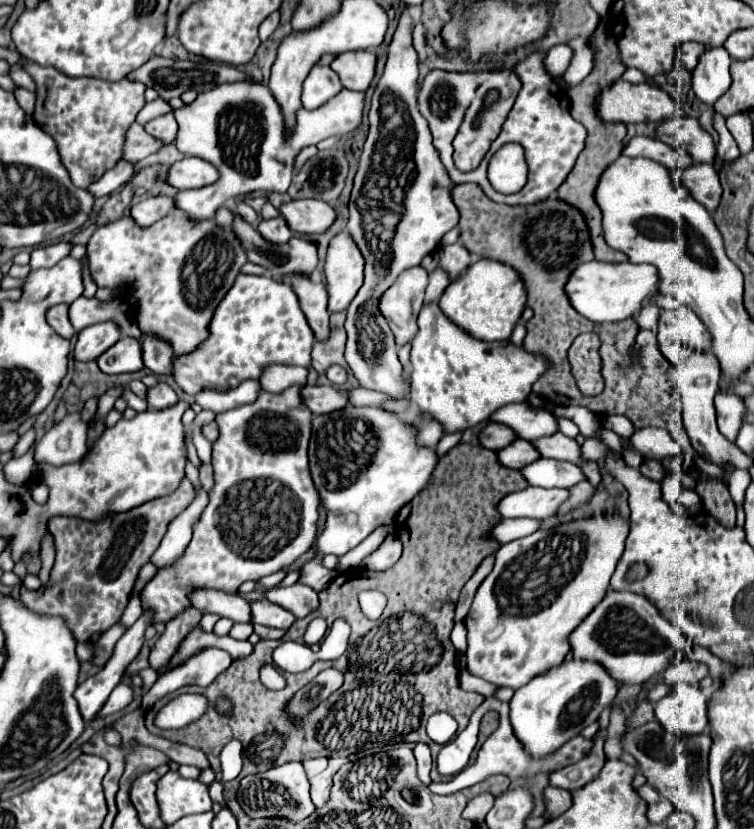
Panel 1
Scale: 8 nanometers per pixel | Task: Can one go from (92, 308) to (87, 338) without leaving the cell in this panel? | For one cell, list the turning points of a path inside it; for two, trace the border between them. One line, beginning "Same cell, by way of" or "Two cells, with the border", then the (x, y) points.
Two cells, with the border (78, 334), (80, 331), (82, 331), (82, 329), (97, 325), (98, 323), (114, 322), (119, 327), (121, 337)

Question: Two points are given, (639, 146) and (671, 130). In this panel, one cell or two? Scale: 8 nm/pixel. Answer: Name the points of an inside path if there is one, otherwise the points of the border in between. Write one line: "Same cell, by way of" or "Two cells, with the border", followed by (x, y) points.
Two cells, with the border (656, 137), (660, 141), (663, 141), (664, 143), (670, 145)

